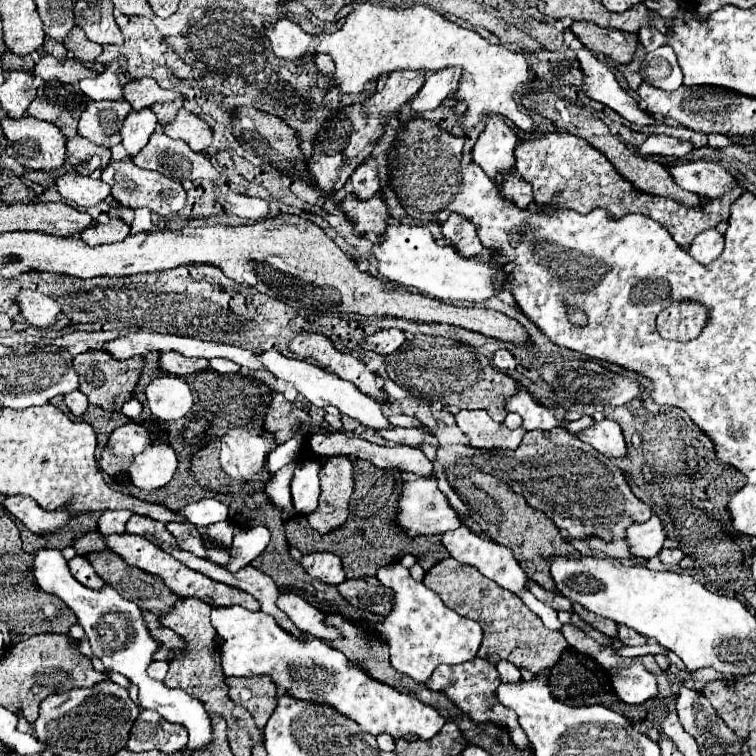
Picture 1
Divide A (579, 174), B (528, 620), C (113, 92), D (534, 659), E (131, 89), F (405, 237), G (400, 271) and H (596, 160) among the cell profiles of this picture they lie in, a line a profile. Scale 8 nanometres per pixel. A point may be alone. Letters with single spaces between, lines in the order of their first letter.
A H
B D
C
E
F G

